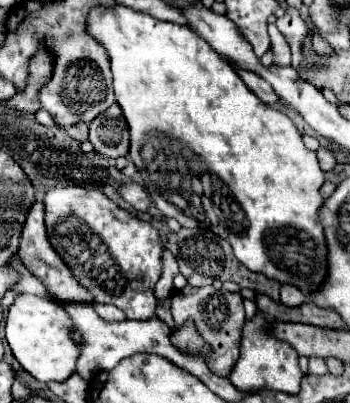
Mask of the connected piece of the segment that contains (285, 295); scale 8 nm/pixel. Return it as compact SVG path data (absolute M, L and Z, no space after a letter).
M284 284L282 290L280 290L280 302L288 308L296 308L296 306L306 302L306 296L298 288L294 288L290 284Z

